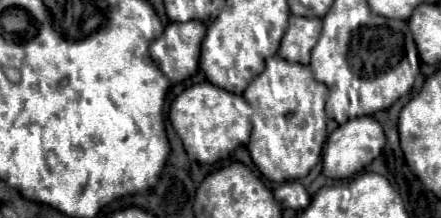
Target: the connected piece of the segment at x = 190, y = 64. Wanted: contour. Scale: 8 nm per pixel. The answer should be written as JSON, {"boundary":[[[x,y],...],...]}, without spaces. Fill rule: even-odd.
{"boundary":[[[201,20],[171,22],[165,32],[151,42],[149,54],[161,72],[175,84],[197,72],[203,38],[205,24]]]}

